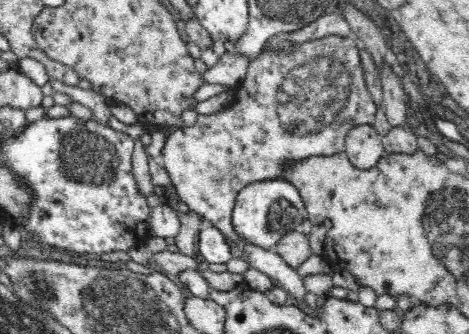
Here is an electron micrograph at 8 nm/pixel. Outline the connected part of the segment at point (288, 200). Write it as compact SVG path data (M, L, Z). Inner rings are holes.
M266 179L250 183L237 196L232 214L232 226L242 240L250 244L274 250L275 243L283 235L293 232L300 223L307 219L307 210L298 189L285 179Z

